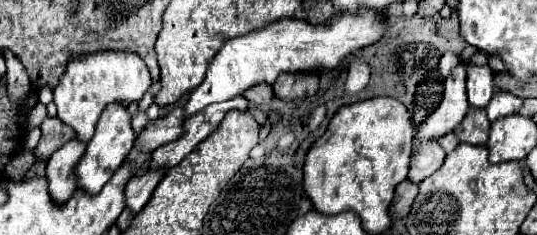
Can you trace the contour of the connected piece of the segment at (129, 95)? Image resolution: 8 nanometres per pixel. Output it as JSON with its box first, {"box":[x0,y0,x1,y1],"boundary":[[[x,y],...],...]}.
{"box":[53,51,151,143],"boundary":[[[97,51],[87,53],[81,57],[73,57],[69,61],[59,85],[53,89],[57,117],[71,125],[77,137],[87,143],[95,133],[95,125],[99,121],[101,111],[107,103],[123,103],[129,105],[131,101],[139,101],[143,93],[151,85],[149,69],[145,67],[143,59],[131,51]]]}

